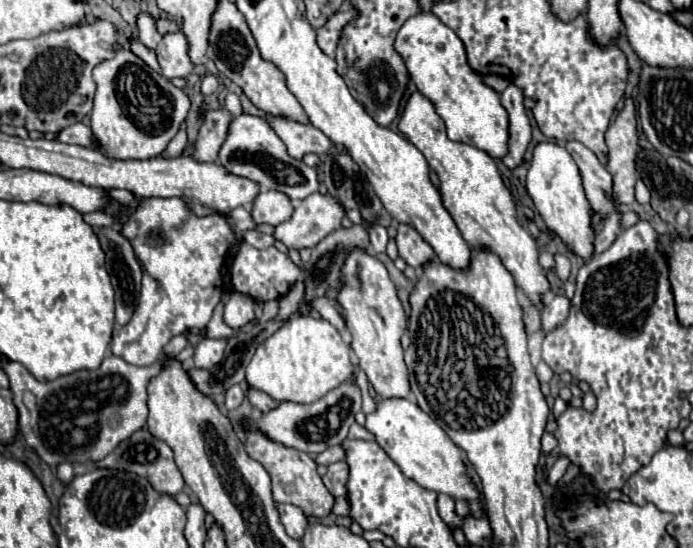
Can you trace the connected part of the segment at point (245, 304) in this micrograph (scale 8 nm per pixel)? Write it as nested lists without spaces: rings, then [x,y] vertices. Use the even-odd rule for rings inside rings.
[[[231,293],[229,301],[225,303],[225,323],[231,325],[233,329],[239,329],[241,325],[249,323],[255,317],[255,301],[249,295],[241,293]]]

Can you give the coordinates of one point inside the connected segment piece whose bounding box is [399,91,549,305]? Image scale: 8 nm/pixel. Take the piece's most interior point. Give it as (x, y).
(472, 190)

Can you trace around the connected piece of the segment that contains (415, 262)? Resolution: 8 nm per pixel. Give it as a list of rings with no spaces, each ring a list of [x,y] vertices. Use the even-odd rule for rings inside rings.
[[[399,223],[397,225],[395,241],[397,241],[399,255],[411,267],[421,267],[425,261],[429,261],[433,257],[431,245],[419,235],[419,231],[415,227],[411,227],[407,223]]]

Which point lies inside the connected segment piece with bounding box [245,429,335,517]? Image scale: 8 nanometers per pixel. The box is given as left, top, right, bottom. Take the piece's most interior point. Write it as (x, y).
(288, 467)

